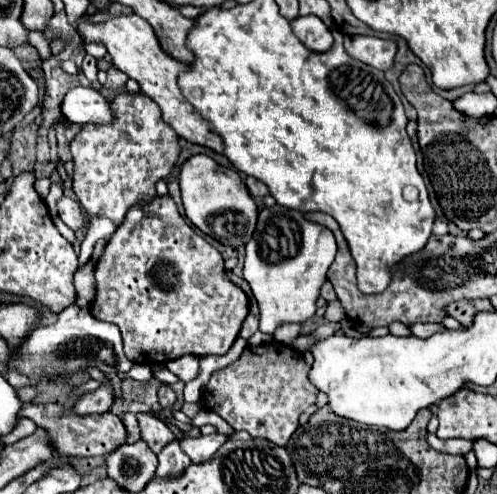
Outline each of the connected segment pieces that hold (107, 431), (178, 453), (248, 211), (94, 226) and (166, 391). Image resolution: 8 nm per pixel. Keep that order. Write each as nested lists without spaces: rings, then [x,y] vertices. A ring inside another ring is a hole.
[[[27,403],[23,407],[21,417],[29,417],[37,423],[37,427],[45,427],[45,431],[51,437],[53,447],[59,451],[59,455],[81,455],[81,457],[89,457],[89,455],[109,455],[111,451],[115,451],[117,447],[127,443],[127,429],[121,421],[121,417],[113,415],[113,413],[103,413],[103,415],[73,415],[69,409],[63,409],[55,403],[49,405],[35,405],[35,403]]]
[[[173,439],[167,447],[163,447],[163,451],[157,455],[159,457],[159,467],[157,467],[157,477],[167,477],[167,475],[179,475],[189,463],[191,459],[187,459],[187,455],[183,455],[183,449],[179,447],[181,439]]]
[[[195,155],[181,165],[179,183],[185,215],[205,235],[231,247],[245,245],[251,239],[257,223],[257,205],[235,169],[223,167],[207,155]]]
[[[93,217],[91,219],[91,225],[89,225],[89,231],[81,243],[81,253],[79,253],[79,265],[85,265],[91,257],[91,251],[93,251],[93,245],[99,241],[99,239],[109,239],[113,235],[117,227],[105,219],[105,217]]]
[[[161,385],[161,389],[159,389],[159,403],[161,403],[161,407],[173,407],[175,401],[177,401],[175,391],[169,385]]]

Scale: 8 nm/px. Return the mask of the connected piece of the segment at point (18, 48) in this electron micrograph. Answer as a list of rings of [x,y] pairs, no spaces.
[[[21,43],[21,45],[13,45],[11,51],[21,59],[23,67],[27,69],[27,73],[41,85],[43,93],[45,93],[45,75],[43,75],[43,69],[41,69],[41,57],[39,57],[39,51],[29,45],[29,43]]]

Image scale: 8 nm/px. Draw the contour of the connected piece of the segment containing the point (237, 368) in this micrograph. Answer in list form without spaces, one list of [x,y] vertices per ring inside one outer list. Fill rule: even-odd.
[[[275,341],[247,347],[235,363],[211,375],[203,393],[203,405],[219,413],[235,431],[247,431],[253,437],[285,445],[299,427],[301,413],[317,399],[317,387],[309,381],[307,373],[309,367],[301,353],[289,345]]]

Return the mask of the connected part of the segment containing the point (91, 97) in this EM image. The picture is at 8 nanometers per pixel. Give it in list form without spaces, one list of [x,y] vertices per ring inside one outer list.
[[[73,87],[61,103],[61,113],[67,121],[75,125],[85,123],[107,125],[115,121],[111,101],[99,89],[93,87]]]

